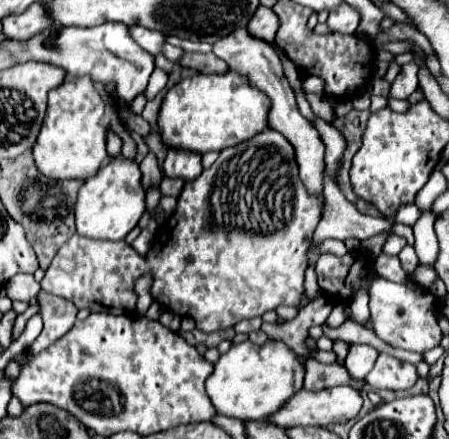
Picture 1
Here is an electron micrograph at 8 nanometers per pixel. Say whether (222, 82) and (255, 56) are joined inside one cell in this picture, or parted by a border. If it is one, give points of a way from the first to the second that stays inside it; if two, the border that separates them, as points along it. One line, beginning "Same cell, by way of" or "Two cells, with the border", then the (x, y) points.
Two cells, with the border (228, 70), (236, 71), (249, 81), (251, 85), (267, 94), (267, 97), (271, 100), (271, 112), (269, 113), (268, 120), (269, 128)

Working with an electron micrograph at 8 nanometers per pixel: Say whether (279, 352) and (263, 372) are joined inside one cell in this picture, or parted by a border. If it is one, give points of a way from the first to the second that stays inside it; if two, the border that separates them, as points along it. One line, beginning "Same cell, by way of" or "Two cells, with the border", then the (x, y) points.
Same cell, by way of (268, 361)

